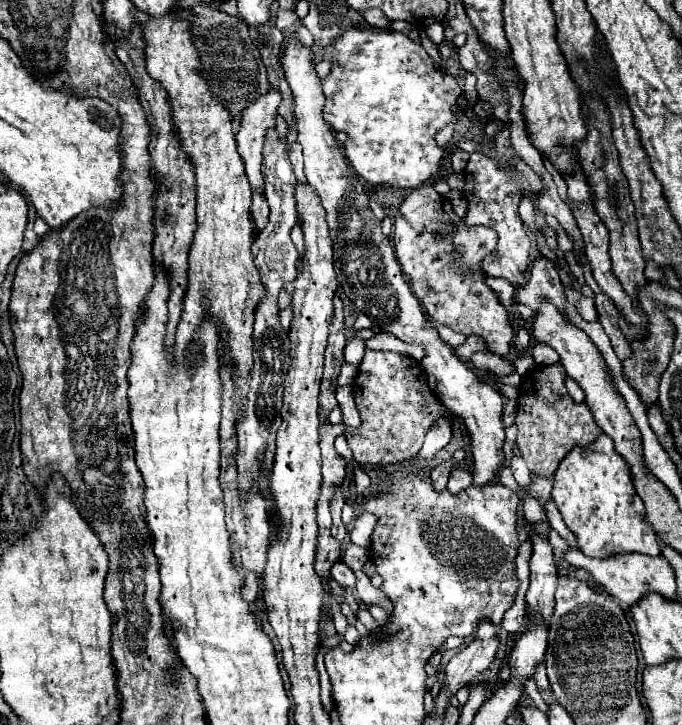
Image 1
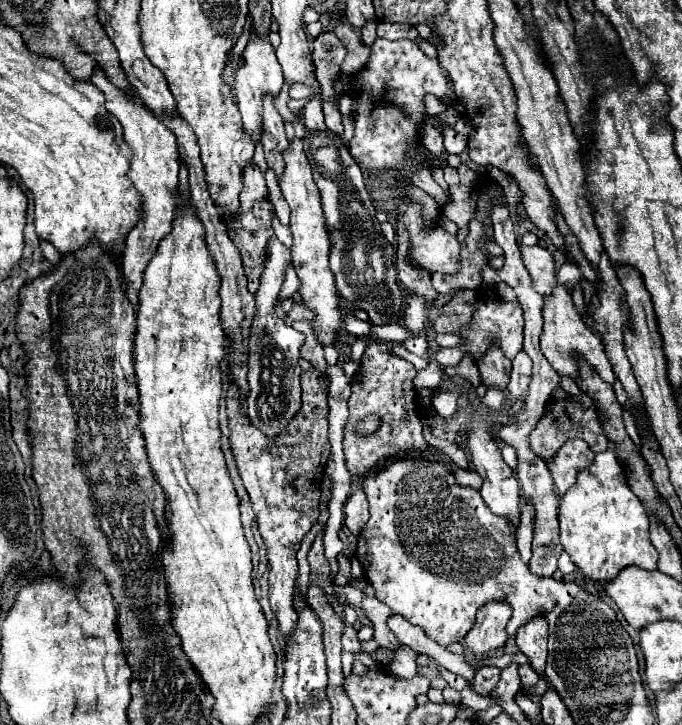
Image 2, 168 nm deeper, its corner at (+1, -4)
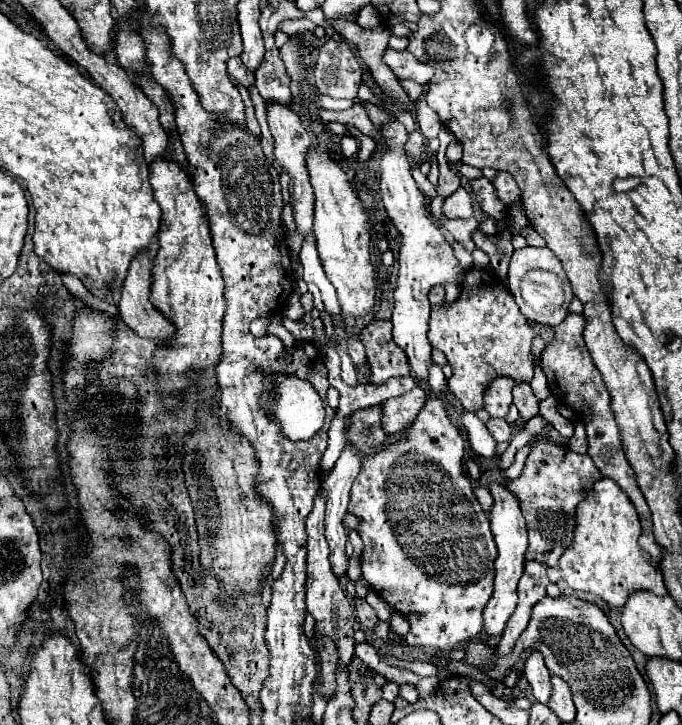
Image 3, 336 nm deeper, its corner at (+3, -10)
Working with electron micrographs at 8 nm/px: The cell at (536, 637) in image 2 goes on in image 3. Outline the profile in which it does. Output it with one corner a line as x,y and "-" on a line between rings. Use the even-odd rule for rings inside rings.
532,652
524,664
524,676
532,686
532,694
538,702
546,704
550,700
550,672
544,666
544,658
538,652

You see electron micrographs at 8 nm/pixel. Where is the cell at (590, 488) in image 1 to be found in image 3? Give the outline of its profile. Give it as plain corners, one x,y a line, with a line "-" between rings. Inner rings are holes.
602,478
594,486
594,494
578,506
578,528
574,528
574,542
562,554
560,572
564,582
572,590
590,592
600,596
610,606
622,608
632,592
648,590
656,596
666,596
666,586
662,582
662,572
652,562
650,554
640,548
638,538
642,526
634,504
622,494
616,482

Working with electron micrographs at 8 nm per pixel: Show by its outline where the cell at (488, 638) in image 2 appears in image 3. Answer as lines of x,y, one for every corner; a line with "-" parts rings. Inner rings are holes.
494,482
490,486
490,494
494,496
490,526
492,526
494,542
496,542
496,548
498,548
498,556
494,560
494,572
496,572
494,594
492,594
490,602
486,604
486,610
484,610
484,630
490,636
500,636
506,622
508,622
508,618
510,618
510,614
516,608
516,600
518,600
516,586
518,586
518,580
524,572
524,562
526,562
524,552
526,552
526,546
528,546
528,536
526,536
526,524
524,524
518,500
514,500
514,496
506,490
506,486
500,486
500,484

